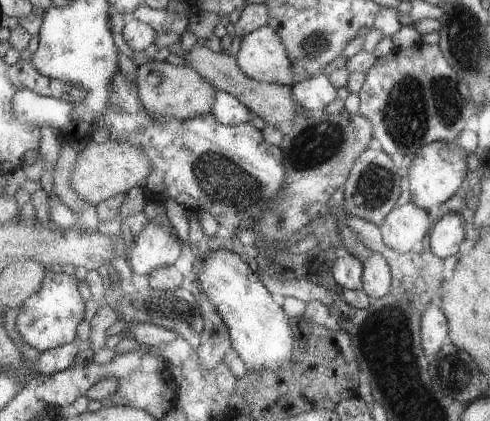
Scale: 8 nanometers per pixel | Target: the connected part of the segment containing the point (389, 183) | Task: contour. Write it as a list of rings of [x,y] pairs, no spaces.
[[[374,145],[364,152],[353,165],[352,172],[342,187],[344,193],[343,212],[381,224],[394,210],[401,198],[401,168],[395,166],[391,156]]]

